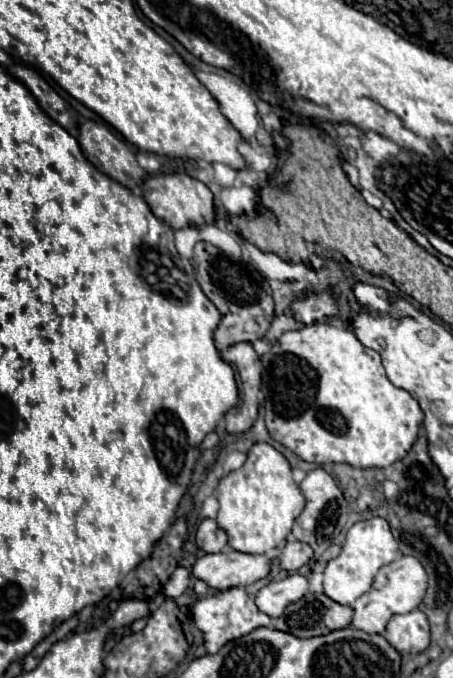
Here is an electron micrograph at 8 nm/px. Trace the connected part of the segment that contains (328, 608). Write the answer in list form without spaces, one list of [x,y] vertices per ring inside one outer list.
[[[306,594],[298,602],[286,606],[284,614],[274,620],[278,630],[296,634],[298,638],[312,638],[346,628],[352,622],[352,608],[330,600],[326,594]]]

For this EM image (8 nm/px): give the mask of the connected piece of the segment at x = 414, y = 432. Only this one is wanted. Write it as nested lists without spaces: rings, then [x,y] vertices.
[[[322,322],[284,332],[272,344],[270,352],[262,356],[262,366],[266,428],[276,442],[306,462],[342,462],[354,468],[388,468],[396,460],[402,460],[418,438],[424,420],[420,404],[406,390],[396,388],[388,380],[380,354],[366,348],[346,326]]]

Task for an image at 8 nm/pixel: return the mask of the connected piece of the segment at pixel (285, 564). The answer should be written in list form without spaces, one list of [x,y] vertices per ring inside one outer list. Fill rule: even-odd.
[[[288,542],[282,548],[282,552],[278,556],[278,562],[280,562],[280,568],[284,568],[288,572],[296,572],[310,558],[312,558],[312,548],[308,544],[304,544],[304,542]]]

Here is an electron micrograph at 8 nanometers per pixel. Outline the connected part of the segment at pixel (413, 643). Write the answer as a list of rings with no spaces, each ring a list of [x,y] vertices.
[[[412,610],[408,614],[394,614],[386,626],[384,638],[398,652],[420,654],[430,644],[428,620],[420,610]]]

